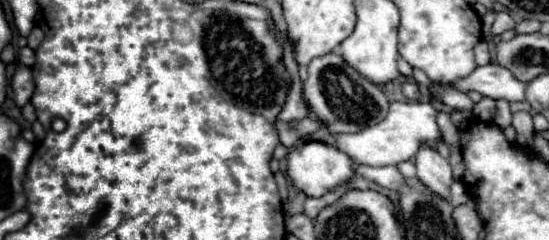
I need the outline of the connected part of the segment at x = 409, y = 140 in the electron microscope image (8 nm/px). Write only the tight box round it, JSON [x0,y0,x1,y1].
[336,102,442,166]

